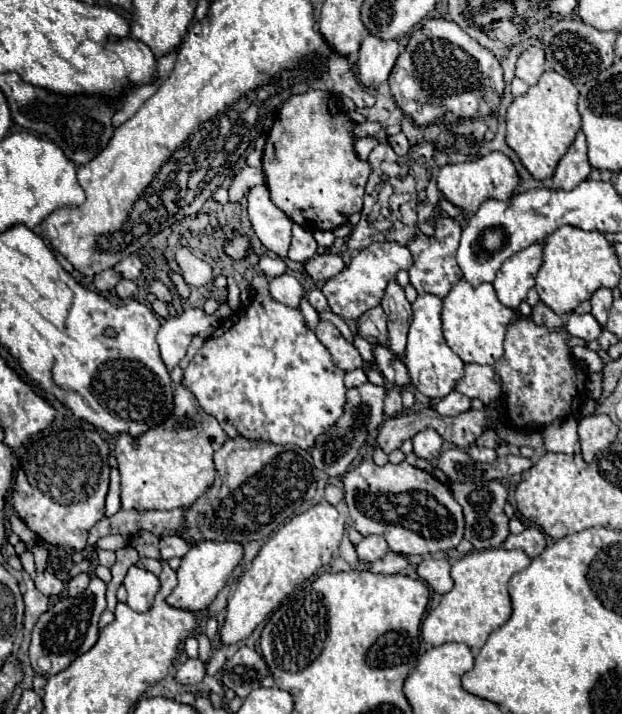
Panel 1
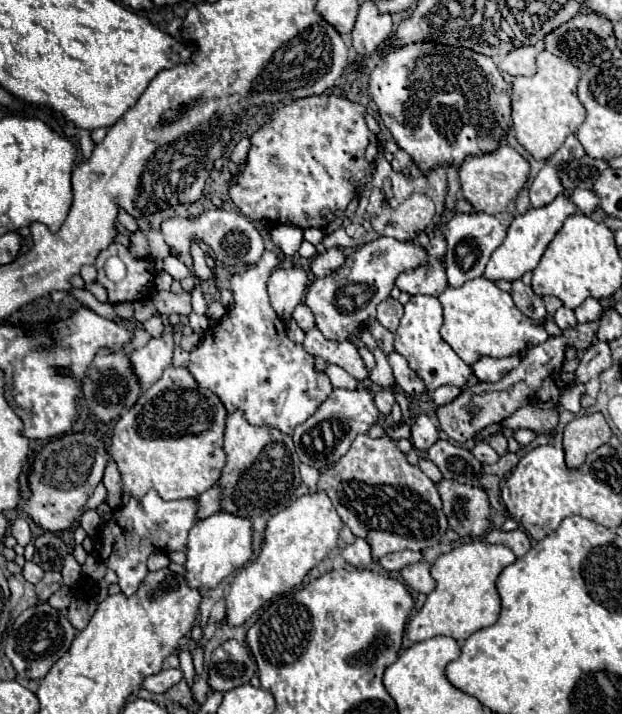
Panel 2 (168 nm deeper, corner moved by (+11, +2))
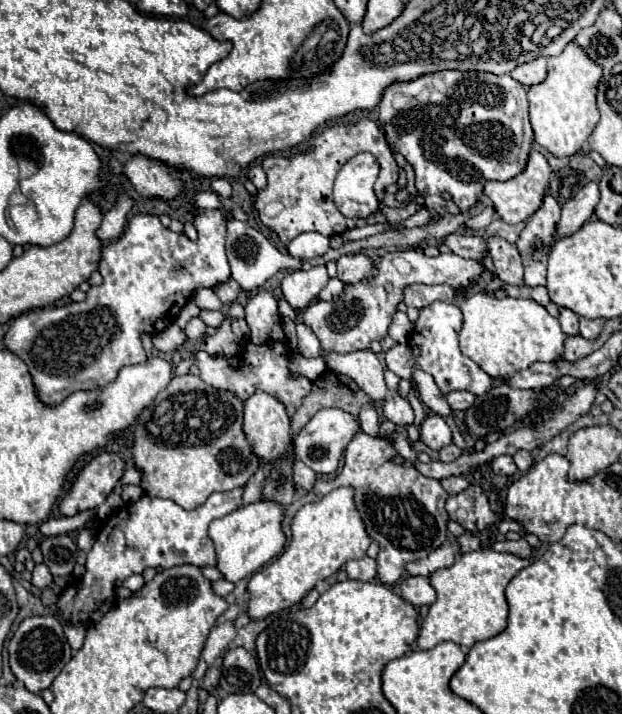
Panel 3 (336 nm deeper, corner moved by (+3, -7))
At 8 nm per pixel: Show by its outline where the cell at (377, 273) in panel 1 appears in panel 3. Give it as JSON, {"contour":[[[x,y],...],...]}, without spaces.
{"contour":[[[418,250],[388,252],[378,262],[378,276],[366,278],[364,282],[352,284],[332,302],[314,300],[302,312],[302,322],[316,334],[324,352],[348,354],[354,350],[370,348],[370,342],[382,340],[388,334],[388,326],[396,314],[396,304],[402,300],[402,290],[412,284],[448,284],[452,288],[472,286],[472,282],[484,272],[484,264],[478,260],[462,258],[458,254],[446,252],[436,258],[426,256]]]}

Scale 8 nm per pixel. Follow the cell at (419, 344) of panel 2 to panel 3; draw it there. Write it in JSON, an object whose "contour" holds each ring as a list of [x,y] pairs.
{"contour":[[[432,302],[430,306],[420,310],[420,318],[416,320],[416,326],[410,338],[410,348],[414,354],[416,366],[434,376],[434,382],[442,394],[448,394],[452,390],[468,390],[476,396],[482,396],[492,388],[492,378],[476,362],[472,362],[468,356],[460,352],[458,334],[462,330],[462,322],[464,322],[464,316],[458,304]]]}

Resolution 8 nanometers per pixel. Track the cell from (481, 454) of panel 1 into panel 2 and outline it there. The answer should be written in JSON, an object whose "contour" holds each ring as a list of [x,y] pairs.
{"contour":[[[476,441],[474,447],[472,447],[472,453],[474,453],[474,457],[476,457],[480,463],[492,465],[492,463],[498,461],[498,453],[496,453],[486,441]]]}

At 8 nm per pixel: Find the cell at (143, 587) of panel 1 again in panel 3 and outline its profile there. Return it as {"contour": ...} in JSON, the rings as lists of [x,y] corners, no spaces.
{"contour":[[[234,488],[228,492],[214,492],[202,508],[184,510],[174,500],[158,498],[142,494],[136,502],[126,504],[122,510],[104,520],[96,544],[88,552],[86,572],[80,578],[80,586],[76,592],[68,592],[68,588],[58,596],[56,608],[58,614],[70,624],[84,624],[90,628],[98,622],[98,598],[112,596],[112,584],[116,580],[124,580],[132,574],[142,574],[144,568],[172,568],[180,564],[194,566],[216,566],[218,558],[214,552],[214,544],[208,536],[208,524],[214,518],[222,518],[242,506],[244,488]]]}

